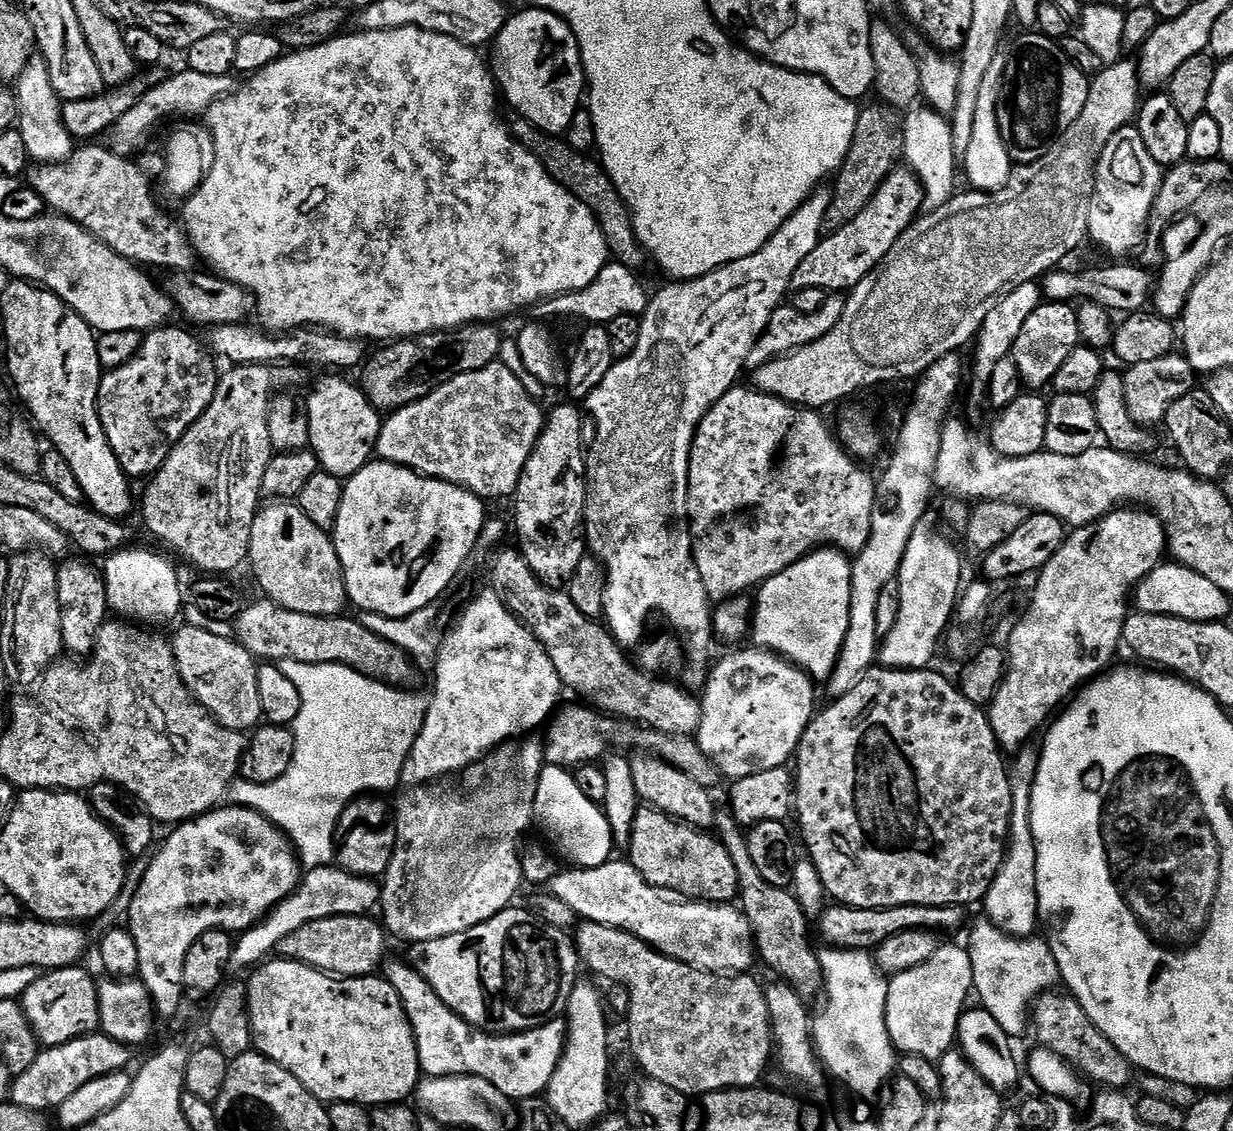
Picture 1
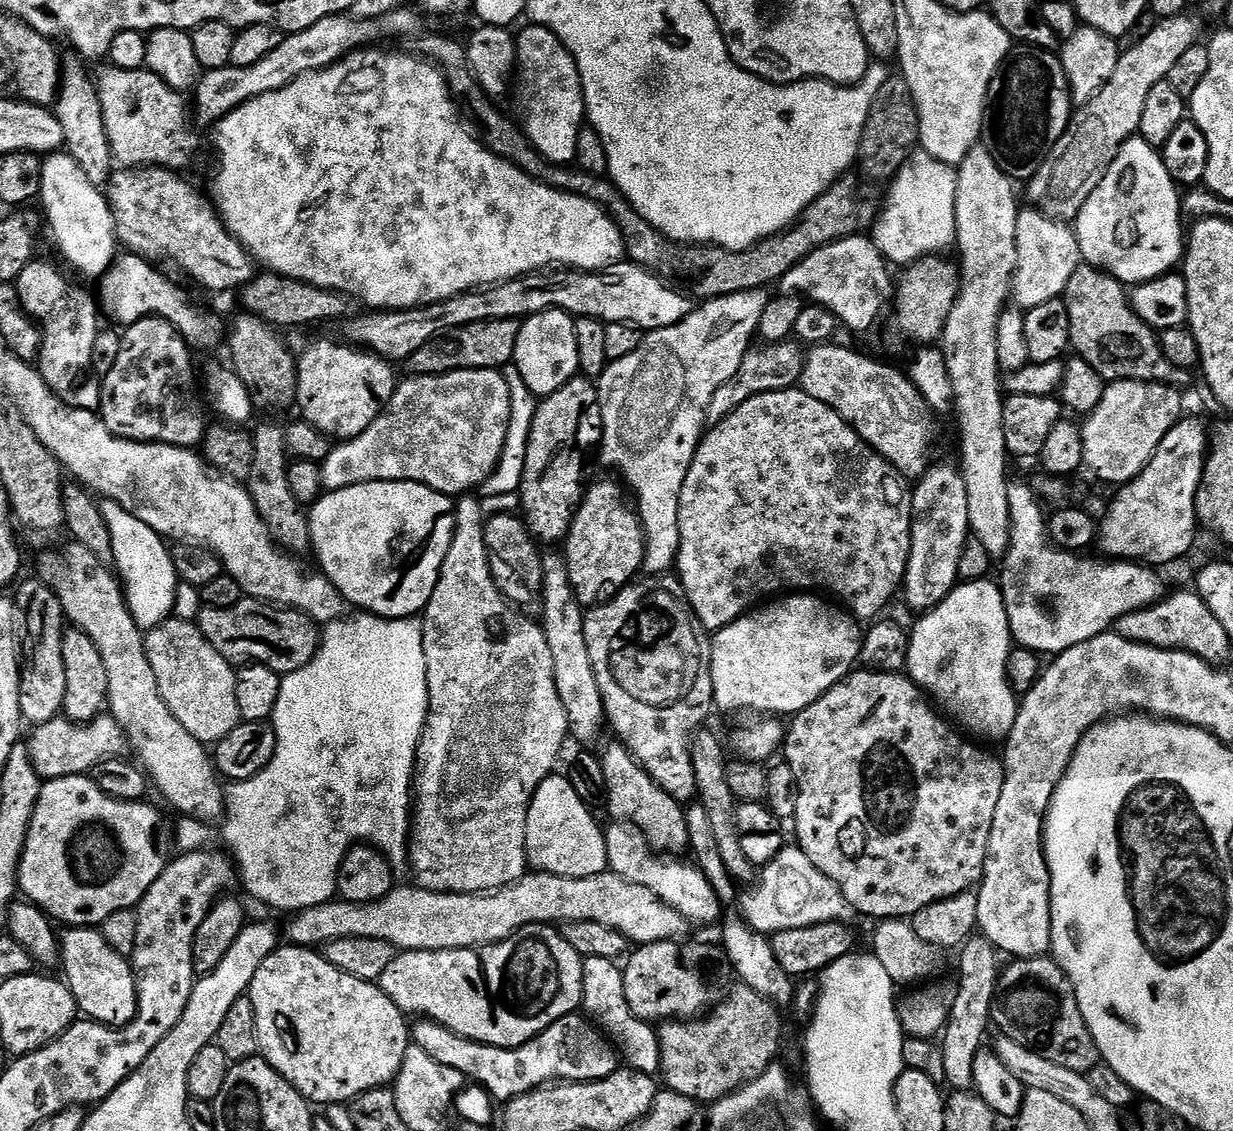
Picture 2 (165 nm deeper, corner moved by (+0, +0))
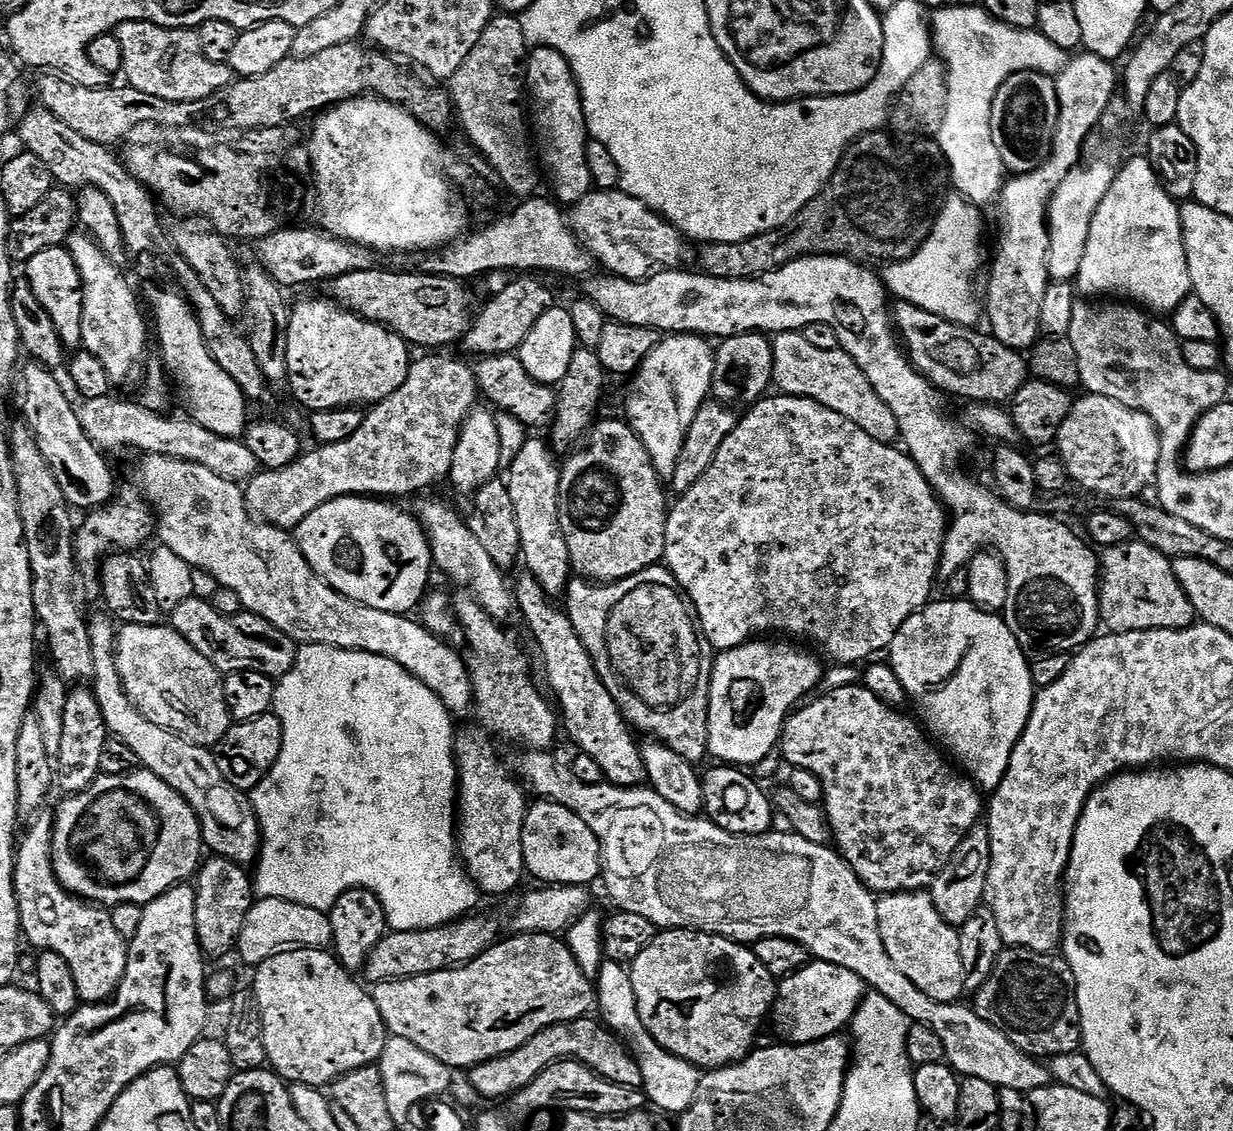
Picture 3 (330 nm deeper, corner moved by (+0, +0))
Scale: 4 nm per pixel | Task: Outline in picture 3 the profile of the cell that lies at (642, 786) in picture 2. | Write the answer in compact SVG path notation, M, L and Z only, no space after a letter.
M521 574L514 582L514 593L516 606L519 615L524 615L524 624L528 627L528 632L540 643L540 656L544 659L544 672L548 675L548 684L552 687L551 695L560 699L558 712L562 717L562 728L568 731L568 736L580 747L579 751L583 755L594 758L598 762L598 770L602 770L604 780L610 784L616 784L620 788L638 788L647 781L646 762L640 753L641 745L636 744L633 729L630 727L624 715L620 712L620 707L614 702L610 690L602 682L582 638L578 638L578 630L570 622L567 611L563 607L556 608L557 601L538 586L538 582L527 574Z

